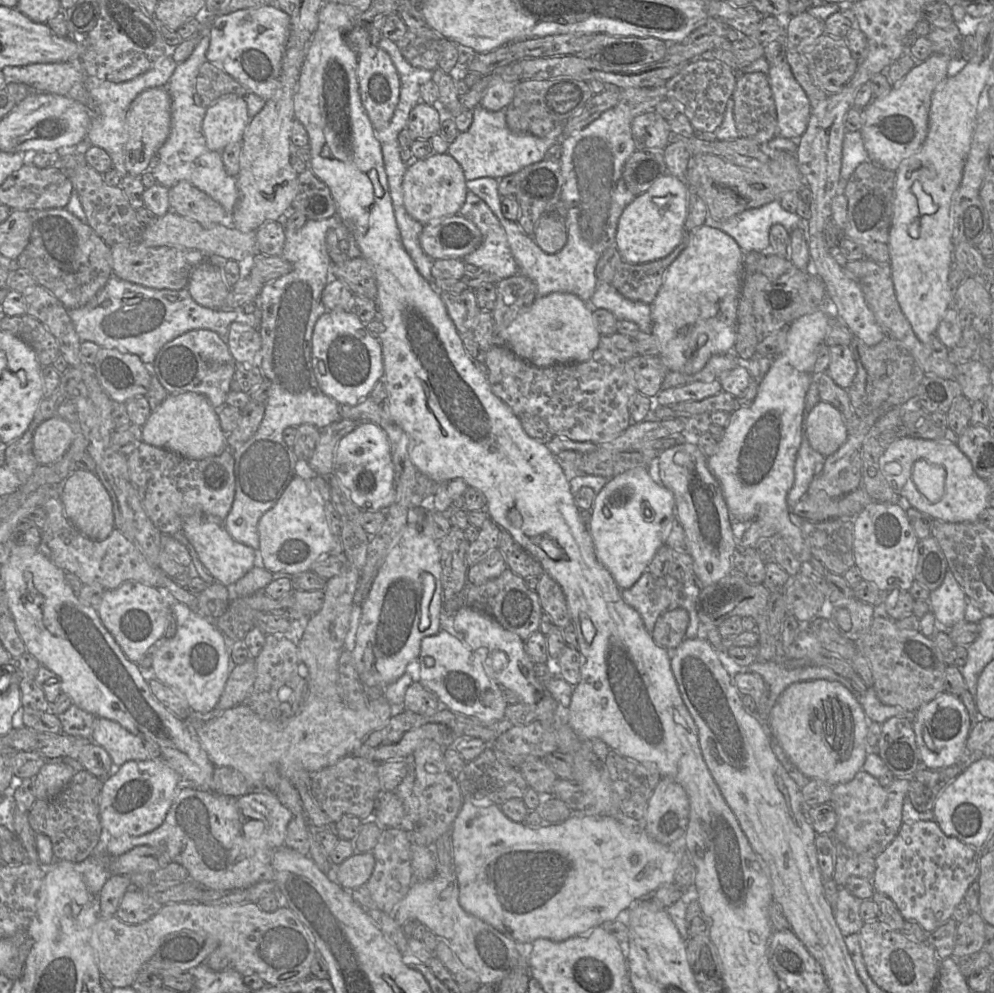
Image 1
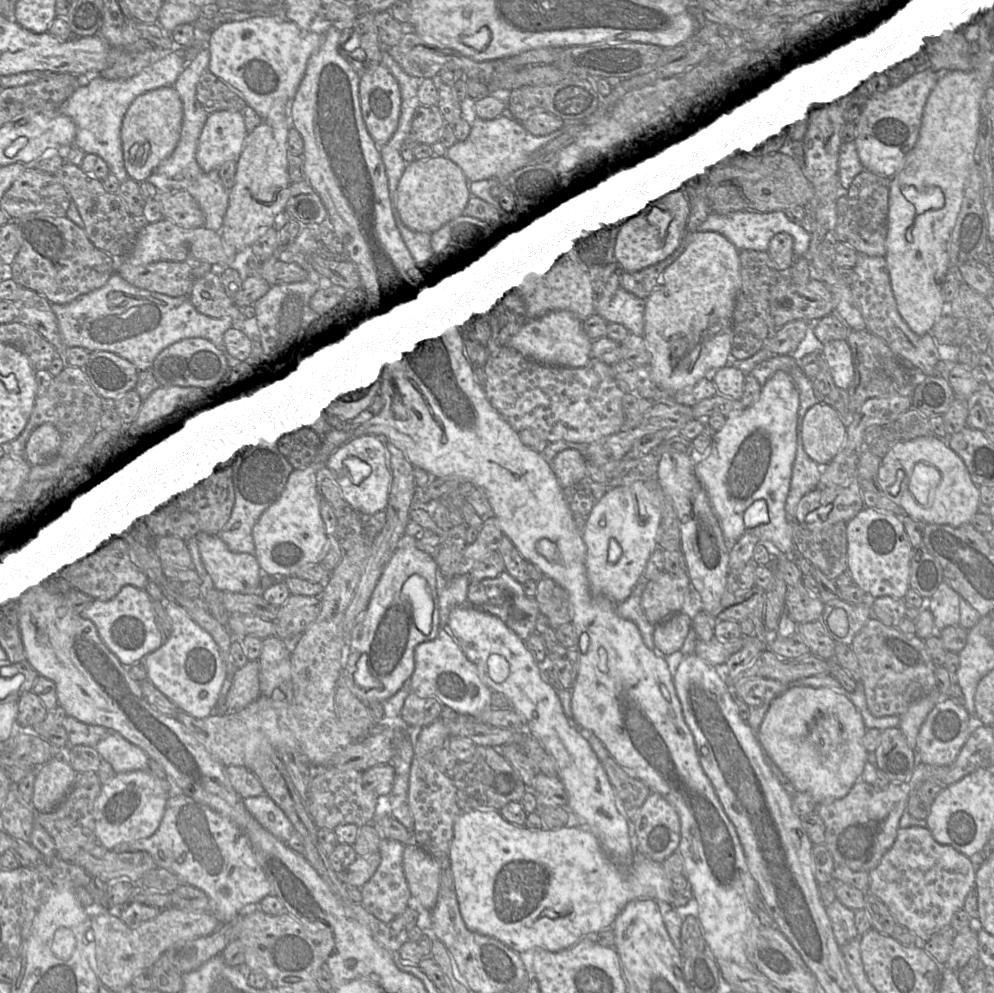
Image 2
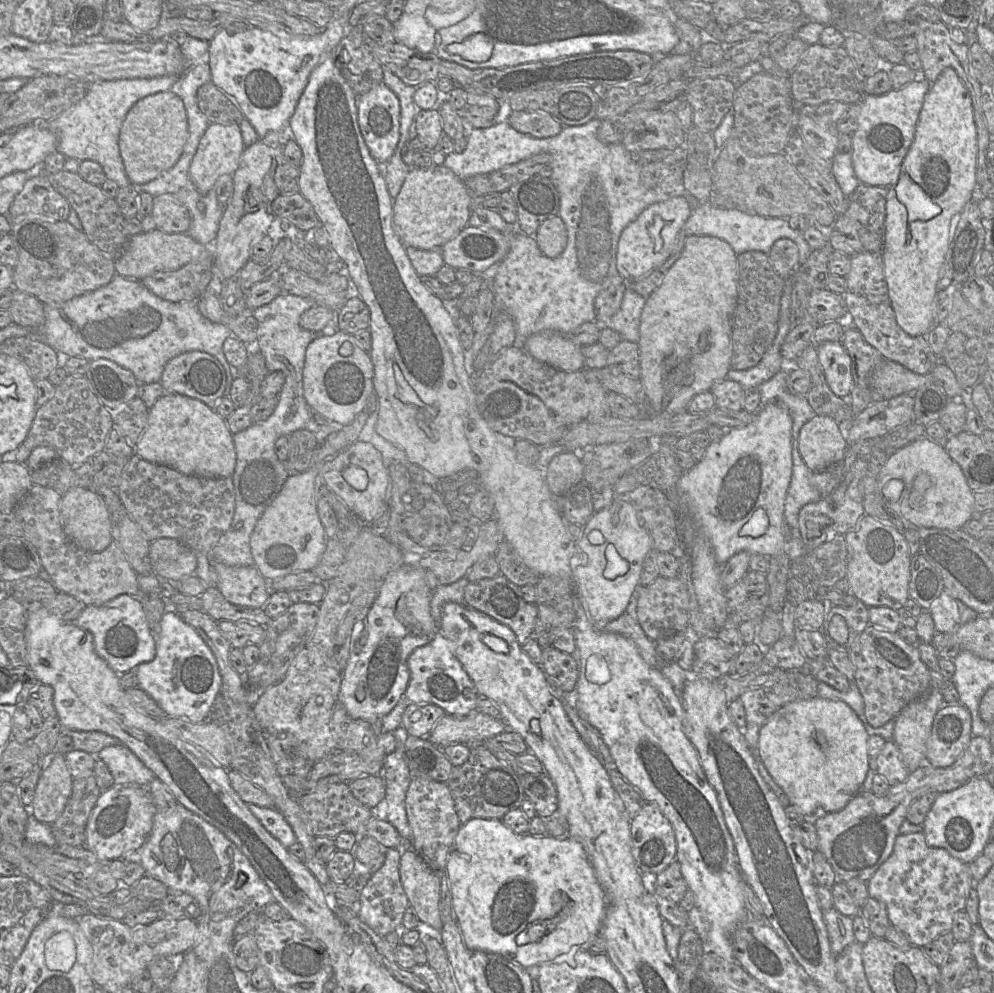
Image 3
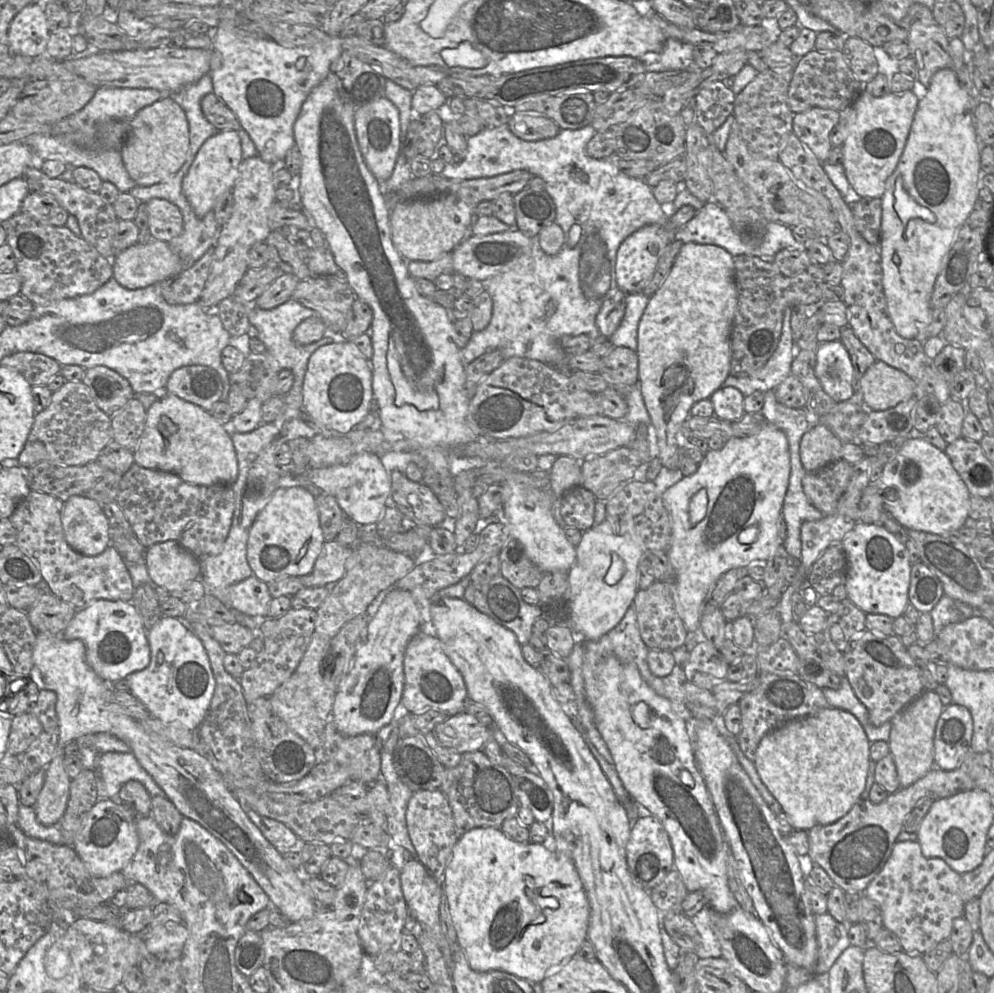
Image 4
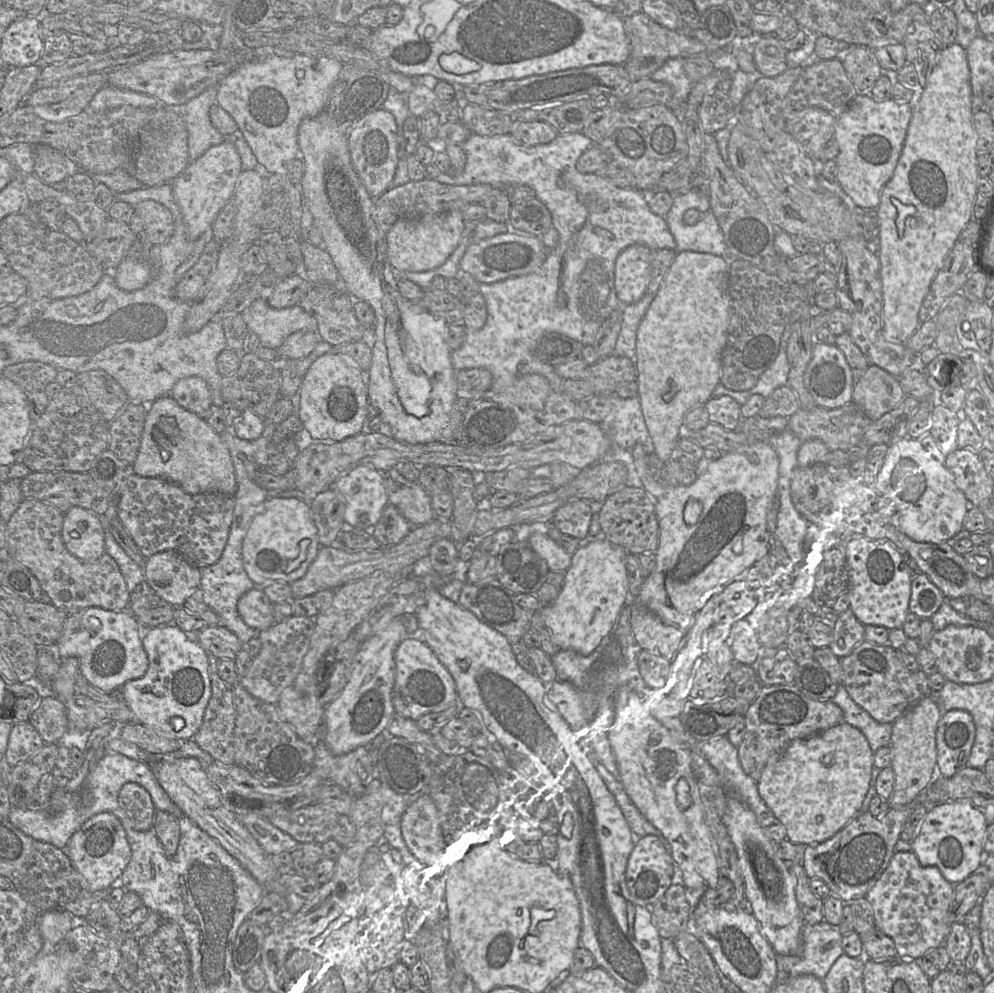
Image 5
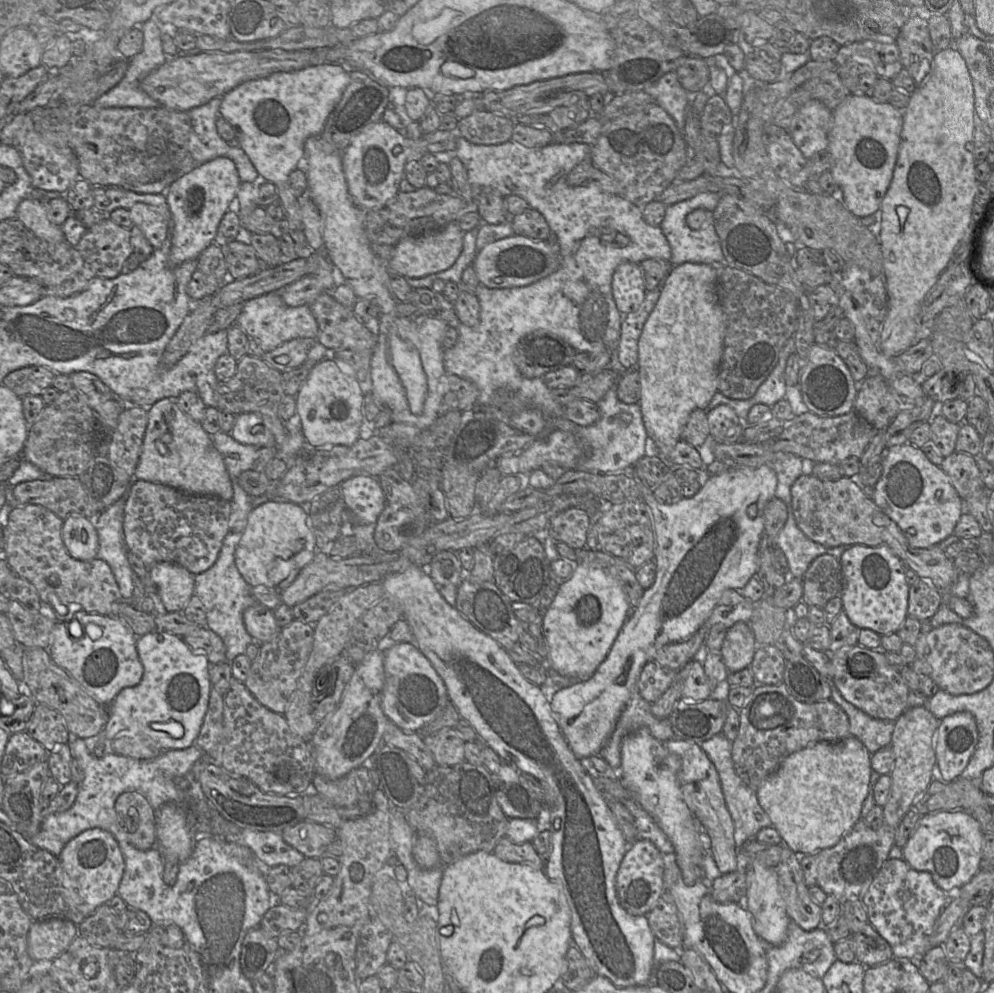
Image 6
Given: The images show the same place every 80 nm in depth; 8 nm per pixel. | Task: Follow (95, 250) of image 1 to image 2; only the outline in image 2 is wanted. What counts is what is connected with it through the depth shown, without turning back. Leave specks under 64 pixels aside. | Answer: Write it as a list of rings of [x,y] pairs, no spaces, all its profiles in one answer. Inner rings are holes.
[[[30,214],[17,221],[21,247],[10,265],[10,278],[33,290],[51,304],[64,305],[103,287],[114,271],[114,258],[98,249],[67,216],[53,217]]]

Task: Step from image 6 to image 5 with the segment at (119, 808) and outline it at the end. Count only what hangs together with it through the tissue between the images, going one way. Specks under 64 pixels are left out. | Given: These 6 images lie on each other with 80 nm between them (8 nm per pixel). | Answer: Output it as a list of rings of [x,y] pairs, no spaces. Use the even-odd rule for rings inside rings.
[[[126,783],[119,792],[118,803],[138,831],[153,828],[156,809],[146,789],[137,783]]]

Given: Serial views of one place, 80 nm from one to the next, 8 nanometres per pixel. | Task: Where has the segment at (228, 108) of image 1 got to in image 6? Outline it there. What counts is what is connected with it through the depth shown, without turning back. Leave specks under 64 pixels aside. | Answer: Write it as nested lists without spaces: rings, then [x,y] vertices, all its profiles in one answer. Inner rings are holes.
[[[217,157],[200,163],[167,188],[164,195],[173,222],[168,257],[170,267],[176,267],[186,260],[198,259],[203,250],[214,241],[219,222],[234,205],[240,182],[234,162],[227,157]]]

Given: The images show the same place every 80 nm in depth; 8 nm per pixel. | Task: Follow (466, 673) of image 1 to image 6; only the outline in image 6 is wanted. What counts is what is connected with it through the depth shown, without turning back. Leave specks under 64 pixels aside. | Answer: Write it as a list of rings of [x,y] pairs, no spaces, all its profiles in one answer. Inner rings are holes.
[[[396,643],[384,652],[384,684],[381,693],[383,715],[400,729],[406,732],[418,732],[427,722],[435,719],[449,702],[446,686],[433,668],[430,661],[417,646],[410,643]]]

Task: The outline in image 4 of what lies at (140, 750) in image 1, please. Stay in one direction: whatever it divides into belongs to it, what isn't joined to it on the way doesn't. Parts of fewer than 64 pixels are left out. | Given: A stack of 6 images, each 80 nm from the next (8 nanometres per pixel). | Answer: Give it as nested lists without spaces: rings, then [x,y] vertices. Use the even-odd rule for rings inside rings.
[[[131,752],[99,754],[99,766],[100,776],[97,778],[98,800],[113,800],[121,803],[119,792],[128,781],[140,782],[151,797],[165,795]]]

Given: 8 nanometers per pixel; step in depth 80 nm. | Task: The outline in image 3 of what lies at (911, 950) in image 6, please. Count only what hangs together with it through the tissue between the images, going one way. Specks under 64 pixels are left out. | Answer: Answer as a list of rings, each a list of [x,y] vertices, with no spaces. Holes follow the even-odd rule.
[[[923,832],[899,833],[892,853],[867,882],[868,895],[885,905],[891,925],[900,929],[914,946],[921,948],[952,930],[954,914],[965,909],[970,890],[974,886],[968,863],[943,848],[930,847]]]

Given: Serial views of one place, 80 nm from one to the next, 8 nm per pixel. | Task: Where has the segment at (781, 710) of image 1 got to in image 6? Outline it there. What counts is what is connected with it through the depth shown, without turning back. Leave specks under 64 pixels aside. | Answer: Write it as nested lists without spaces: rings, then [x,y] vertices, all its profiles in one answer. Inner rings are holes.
[[[850,735],[839,742],[819,742],[810,747],[794,752],[786,757],[779,768],[772,775],[767,777],[756,790],[760,806],[770,818],[772,827],[778,831],[782,838],[781,844],[788,847],[798,856],[815,854],[823,849],[830,848],[837,844],[839,840],[852,829],[854,824],[861,819],[861,808],[868,794],[869,780],[872,770],[870,757],[871,754],[864,744],[853,735]]]

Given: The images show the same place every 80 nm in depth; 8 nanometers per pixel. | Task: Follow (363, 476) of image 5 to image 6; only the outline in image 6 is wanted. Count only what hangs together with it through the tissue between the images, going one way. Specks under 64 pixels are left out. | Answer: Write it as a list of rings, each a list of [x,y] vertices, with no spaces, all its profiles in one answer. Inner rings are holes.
[[[356,475],[339,486],[355,525],[375,524],[387,501],[376,477]]]

